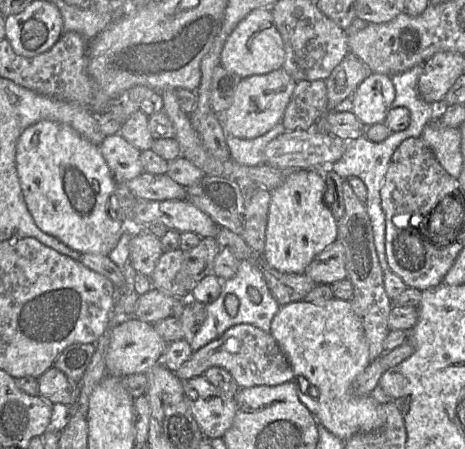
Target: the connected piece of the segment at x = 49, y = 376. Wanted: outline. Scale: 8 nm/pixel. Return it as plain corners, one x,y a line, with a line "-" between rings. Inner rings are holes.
52,366
37,378
39,396
50,404
71,405
74,400
74,386
56,367

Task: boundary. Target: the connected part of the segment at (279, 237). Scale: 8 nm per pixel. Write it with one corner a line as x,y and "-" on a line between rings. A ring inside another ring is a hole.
296,169
271,192
263,262
282,273
302,274
313,259
337,240
337,220
323,202
322,169

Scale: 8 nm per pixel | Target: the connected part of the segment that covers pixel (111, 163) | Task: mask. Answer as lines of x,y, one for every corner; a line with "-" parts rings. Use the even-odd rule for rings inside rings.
119,133
104,137
99,150
116,180
127,181
143,173
140,152

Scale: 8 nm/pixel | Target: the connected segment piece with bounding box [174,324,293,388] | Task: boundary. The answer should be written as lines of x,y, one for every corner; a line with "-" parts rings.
239,324
226,330
220,337
193,352
174,374
182,381
203,375
209,367
228,371
239,388
275,386
292,381
293,370
271,333
250,324

